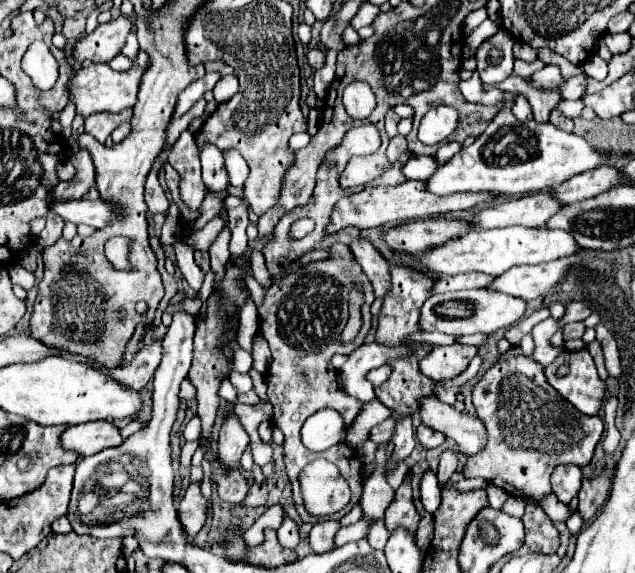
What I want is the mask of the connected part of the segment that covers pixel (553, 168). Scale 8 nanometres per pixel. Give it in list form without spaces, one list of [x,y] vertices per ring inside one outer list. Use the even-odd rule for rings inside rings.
[[[474,70],[471,79],[459,83],[459,89],[463,97],[469,101],[477,103],[503,101],[505,109],[495,115],[487,131],[479,135],[473,145],[463,147],[455,157],[451,157],[451,161],[447,161],[447,165],[441,165],[431,175],[425,189],[429,189],[435,195],[451,195],[463,191],[489,191],[497,195],[535,193],[541,189],[553,189],[563,181],[571,179],[573,175],[597,169],[607,161],[607,155],[595,151],[583,137],[575,133],[565,133],[563,129],[551,125],[551,121],[547,123],[537,123],[533,119],[527,123],[517,121],[512,113],[517,95],[495,87],[485,91],[481,87],[477,70]]]

